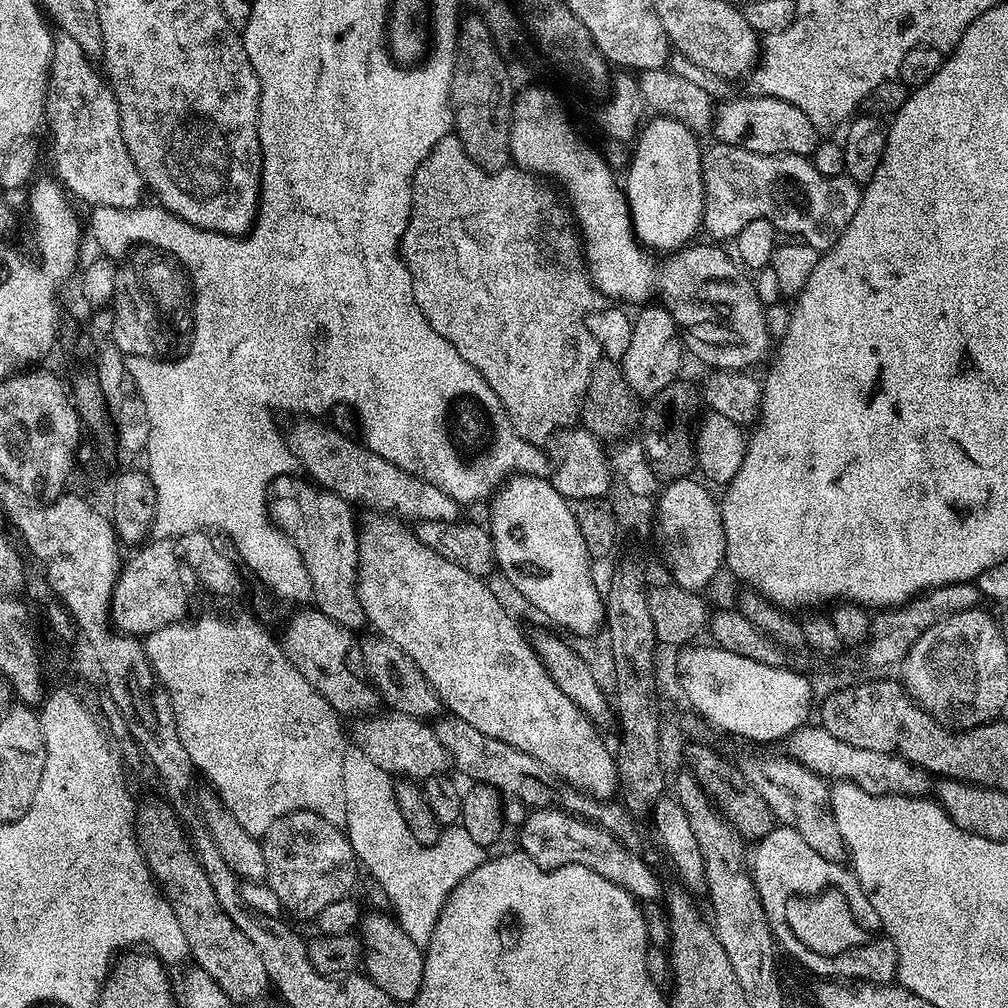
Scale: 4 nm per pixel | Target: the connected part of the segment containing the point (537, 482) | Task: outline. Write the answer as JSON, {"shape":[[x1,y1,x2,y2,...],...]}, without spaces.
{"shape":[[513,474,503,481,497,487,494,495,491,497,490,505,492,509,488,512,488,522,486,521,486,528,491,533,493,554,495,556,495,563,498,568,504,571,504,576,541,612,544,616,549,616,554,623,560,628,565,628,568,632,573,632,576,636,592,636,596,631,601,631,602,625,605,623,604,618,604,600,602,599,602,592,596,589,596,584,592,581,592,568,590,557,586,550,586,542,582,542,582,533,578,531,578,522,576,521,576,513,573,505,564,499,562,494,558,494,558,490,554,490,551,479,544,480,537,474]]}

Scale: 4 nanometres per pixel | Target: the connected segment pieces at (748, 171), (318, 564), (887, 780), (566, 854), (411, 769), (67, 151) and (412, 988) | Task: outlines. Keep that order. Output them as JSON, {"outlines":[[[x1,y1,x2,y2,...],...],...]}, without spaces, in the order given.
{"outlines":[[[713,143,712,149,704,152,704,223,703,231,709,232,711,239,716,242,724,242,720,240,731,241,742,230,742,226,746,226,746,222,754,220,768,220,781,233,789,232,789,237,799,238,803,243,809,244,810,247,816,248,820,254,827,252,830,246,834,246,836,239,842,234,842,230,846,230,846,226,850,226,850,218,854,218,854,210,858,210,858,202,860,201,861,185,855,180,850,179,846,174,843,176,823,176,818,174,818,170,813,166,811,159,806,156,763,156,762,154,754,154,750,150,742,150,735,148,732,144]],[[300,484,296,488,300,495,296,500,296,520,300,524,313,520,308,532,320,539,317,544,299,545,300,556,304,559,306,574,312,587,311,603,315,611,326,614,326,618,338,622,343,628,357,630,356,628,365,627,366,624,356,593,356,566,360,545,357,517,352,517,352,512,348,509,351,508,349,501,340,496,322,494,319,487,308,484]],[[803,726,797,729,786,740,787,755,808,767,812,772,833,781,850,780,866,794,875,796,924,796,927,793,929,773,923,768,903,760,900,756,882,754,878,750,858,750,850,746,850,742,842,742,842,738,834,738,823,726]],[[538,808,527,813,520,828,519,851,531,858,539,868,561,868,562,866,586,866,594,874,602,874,610,882,622,886,637,901,663,901,666,890,652,873,652,868,642,856,632,852,620,840,615,840,605,828,590,820,571,816,560,808]],[[384,710,379,714,369,715,367,718,360,718,355,721,356,724,350,728,350,736,354,739,355,747,362,750,362,754,366,754,366,758,370,758,370,762,374,762,374,766,378,766,389,776,399,778,399,776,409,776,412,780,423,782,429,780,432,776,439,776,447,773,450,768,450,757,448,752,442,746,442,742,438,742,435,727,431,723,425,722,419,716,407,716,401,712]],[[57,31,52,38,52,57,48,71,48,93,44,99,46,128,52,131,52,160,56,163,54,176,77,201,85,200,88,206,110,206,111,208,138,208,146,196,146,185,138,166,126,150,126,142,120,129,120,111,112,86,103,75,96,73,93,61,70,38,70,34]],[[365,915,358,935,362,945,362,968,368,979,375,982,378,990,386,990,397,1005,407,1005,418,994,422,984,424,954,421,945,410,942,406,930,402,930,391,915]]]}

